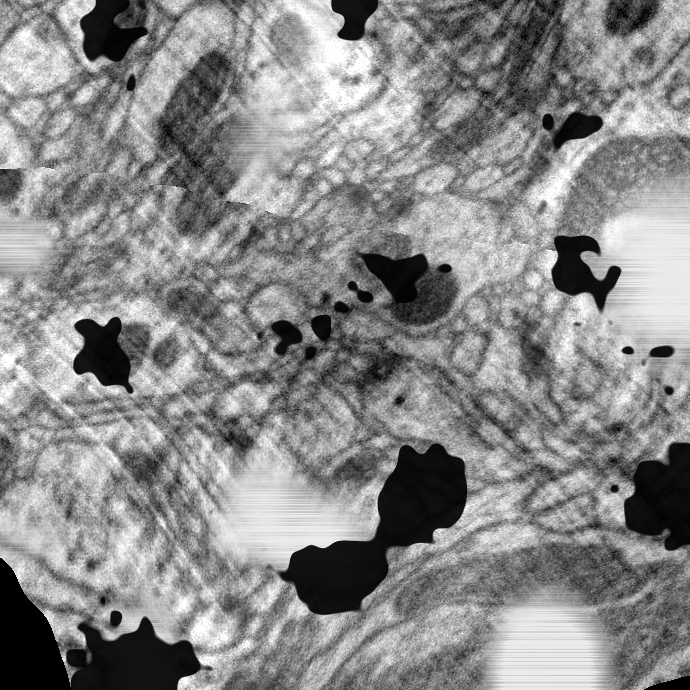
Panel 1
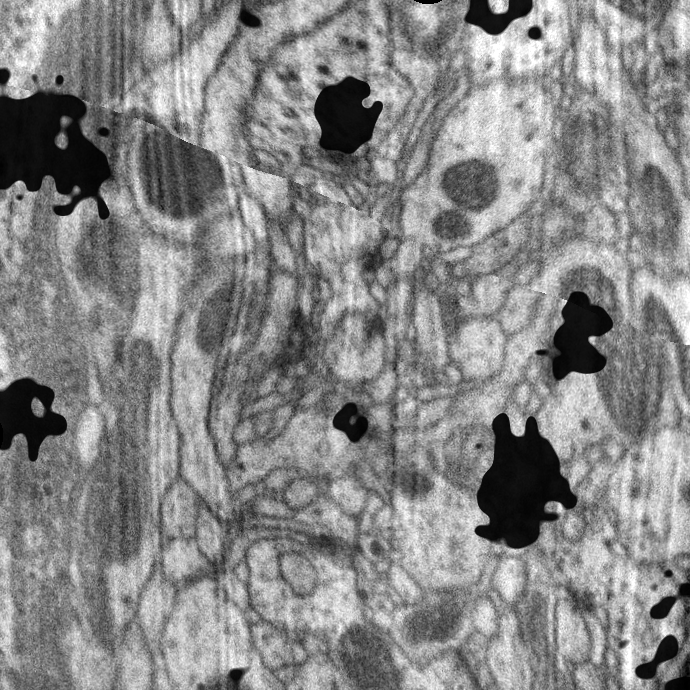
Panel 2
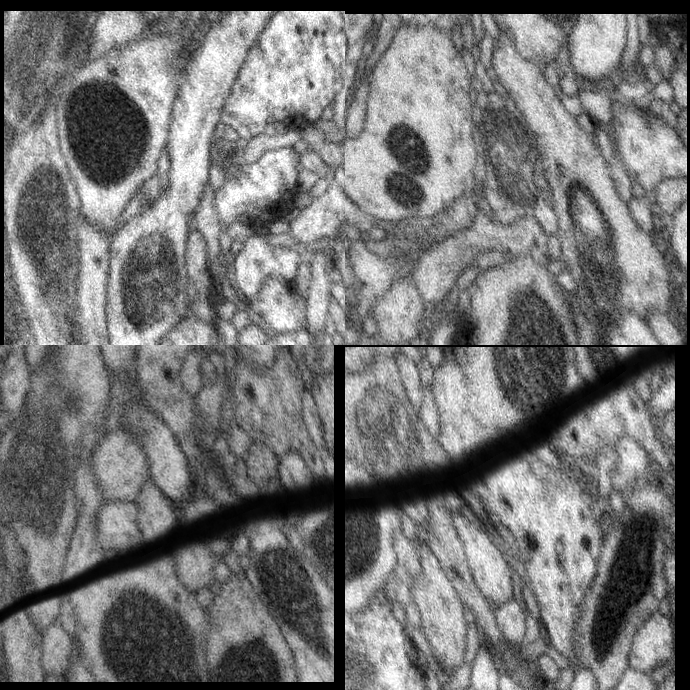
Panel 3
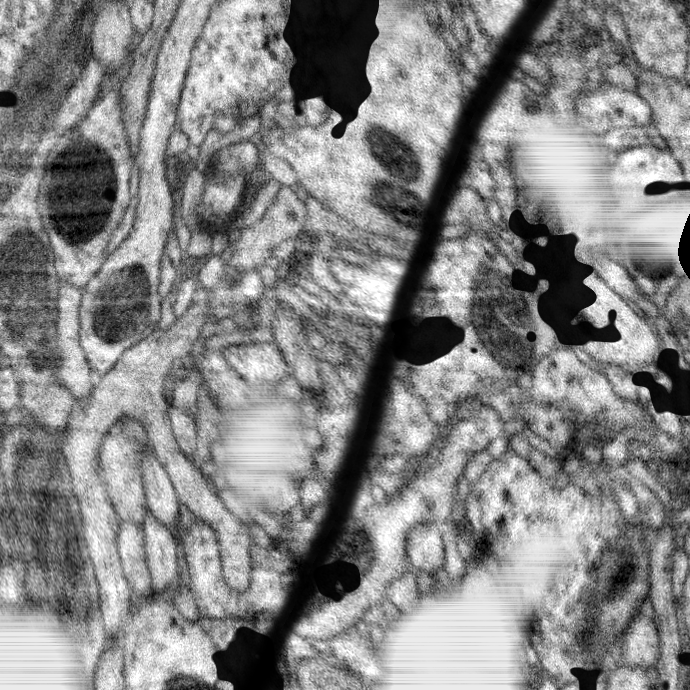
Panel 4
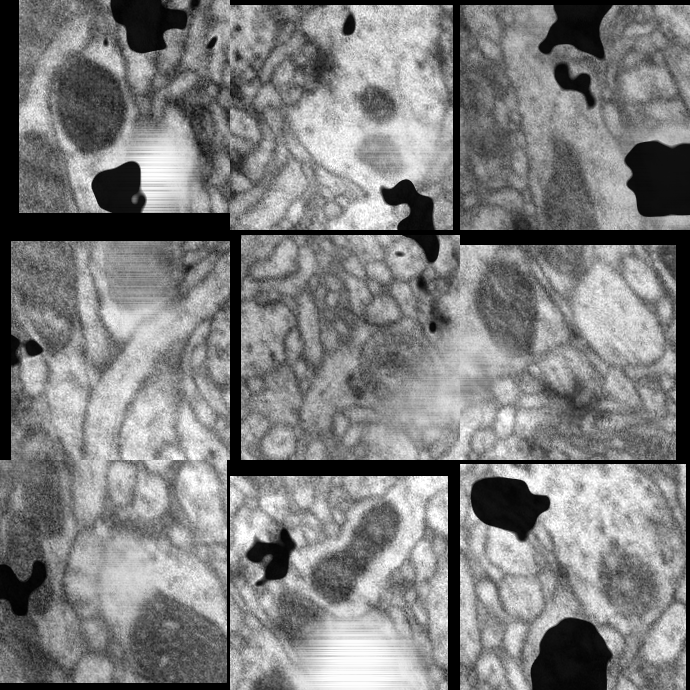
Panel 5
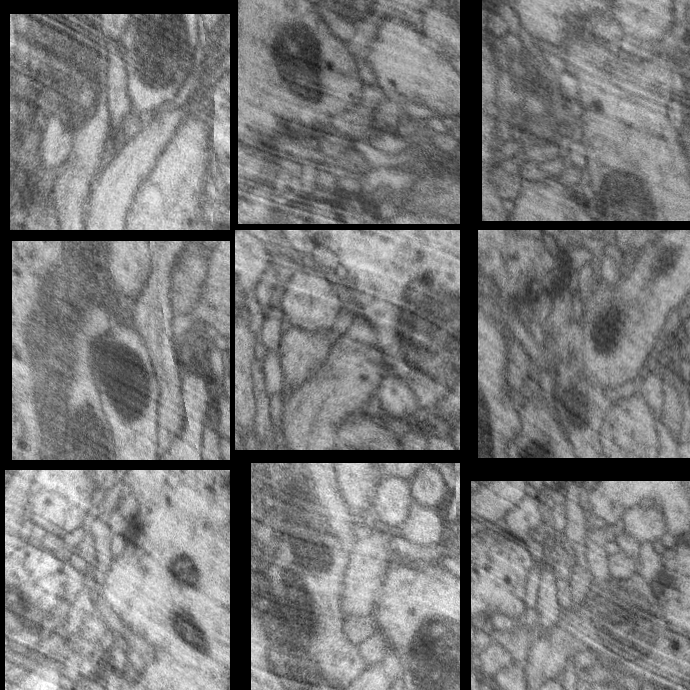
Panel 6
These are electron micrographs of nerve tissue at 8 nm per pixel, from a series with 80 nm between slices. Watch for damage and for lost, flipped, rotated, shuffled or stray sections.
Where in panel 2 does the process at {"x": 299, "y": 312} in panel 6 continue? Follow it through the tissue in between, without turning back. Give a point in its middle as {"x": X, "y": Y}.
{"x": 574, "y": 639}

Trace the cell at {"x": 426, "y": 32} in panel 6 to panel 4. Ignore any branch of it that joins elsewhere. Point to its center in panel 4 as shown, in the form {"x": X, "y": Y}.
{"x": 614, "y": 274}

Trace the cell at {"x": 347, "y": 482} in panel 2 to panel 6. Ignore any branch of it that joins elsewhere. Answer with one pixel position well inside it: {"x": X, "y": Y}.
{"x": 512, "y": 684}

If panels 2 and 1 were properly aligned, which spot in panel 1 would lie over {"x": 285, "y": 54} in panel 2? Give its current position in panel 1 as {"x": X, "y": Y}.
{"x": 78, "y": 565}

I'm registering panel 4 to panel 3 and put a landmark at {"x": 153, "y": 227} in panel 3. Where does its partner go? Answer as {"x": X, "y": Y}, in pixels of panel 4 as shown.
{"x": 122, "y": 264}

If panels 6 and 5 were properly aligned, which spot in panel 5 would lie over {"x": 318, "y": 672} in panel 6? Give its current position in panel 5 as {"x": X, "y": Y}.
{"x": 49, "y": 637}

